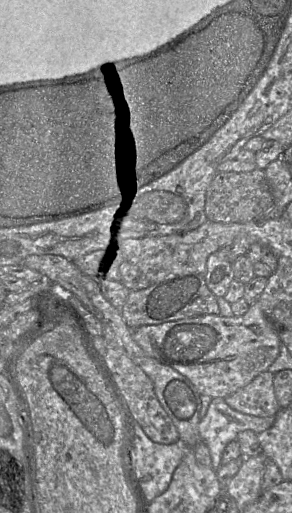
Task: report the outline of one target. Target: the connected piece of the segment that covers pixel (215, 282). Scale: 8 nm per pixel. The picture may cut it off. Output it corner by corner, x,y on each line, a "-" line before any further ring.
221,248
209,256
204,277
208,288
217,298
226,295
234,278
232,263
227,258
225,248

